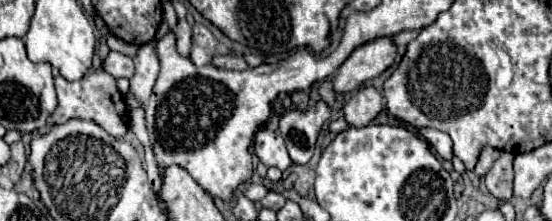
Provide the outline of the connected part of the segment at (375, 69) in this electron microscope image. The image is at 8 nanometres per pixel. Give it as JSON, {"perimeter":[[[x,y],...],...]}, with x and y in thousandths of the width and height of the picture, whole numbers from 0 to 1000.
{"perimeter":[[[685,167],[645,213],[605,339],[605,412],[630,421],[696,330],[717,267],[710,167]]]}

